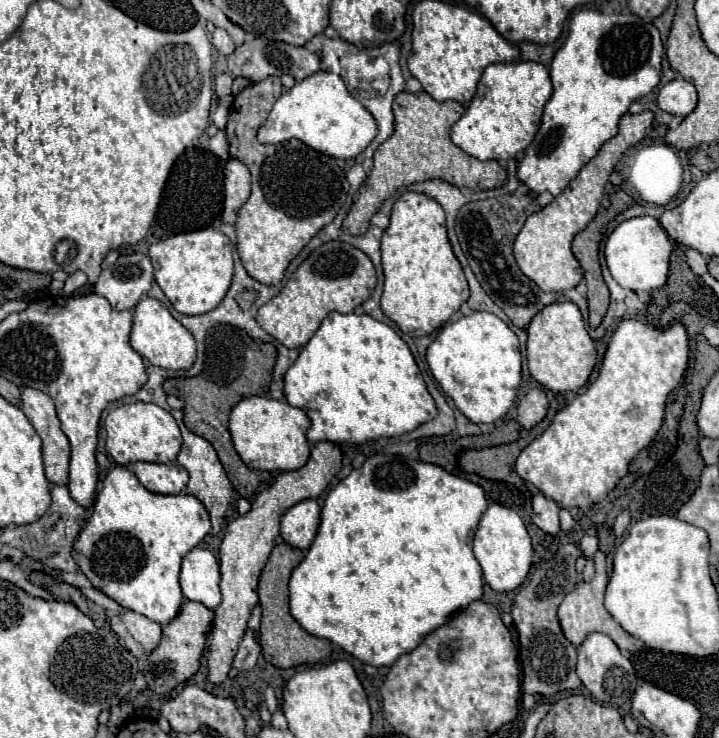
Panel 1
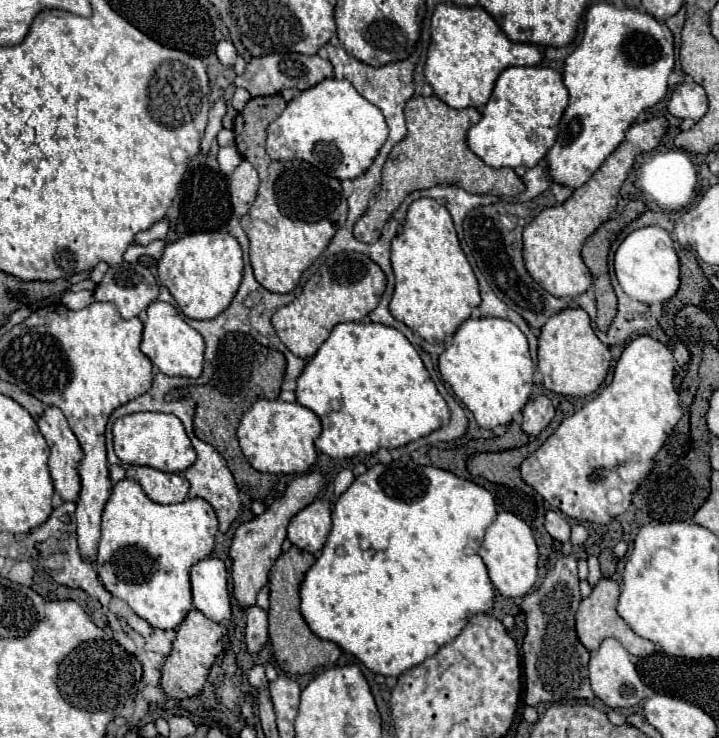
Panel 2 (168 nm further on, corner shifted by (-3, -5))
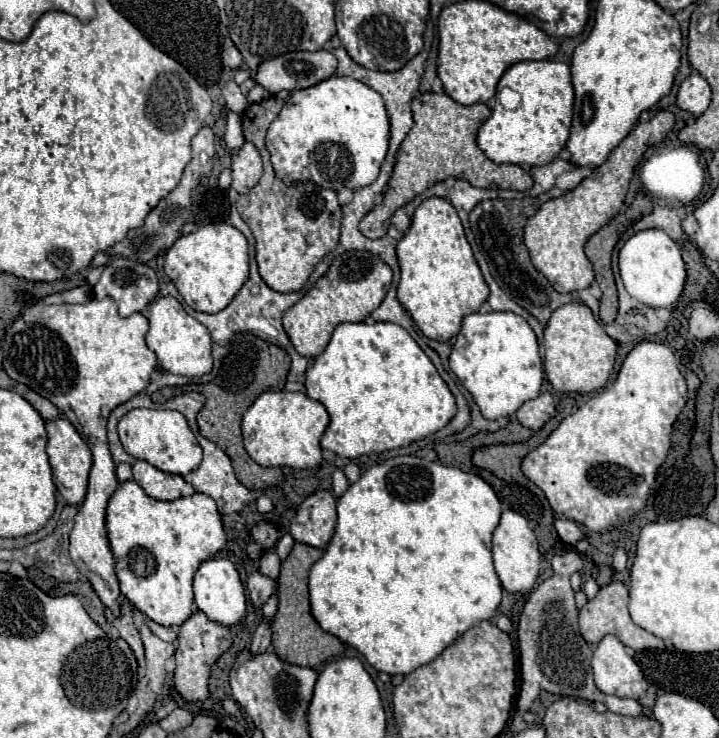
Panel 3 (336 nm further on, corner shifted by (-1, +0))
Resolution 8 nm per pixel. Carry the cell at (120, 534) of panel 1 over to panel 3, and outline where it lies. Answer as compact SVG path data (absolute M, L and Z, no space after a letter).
M135 480L121 482L107 504L107 538L115 556L115 574L121 592L143 614L161 626L179 626L191 616L193 604L193 574L201 562L213 558L225 546L225 532L217 504L207 494L183 496L171 502L161 502L143 492Z

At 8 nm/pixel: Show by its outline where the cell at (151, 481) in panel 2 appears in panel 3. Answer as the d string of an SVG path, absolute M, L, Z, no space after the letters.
M143 460L133 466L133 480L155 500L177 500L185 484L183 476L161 472Z

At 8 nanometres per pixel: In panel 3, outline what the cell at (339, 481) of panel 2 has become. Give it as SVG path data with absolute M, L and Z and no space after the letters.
M335 470L335 472L333 472L333 494L335 494L335 496L341 496L347 488L349 488L349 480L347 480L347 476L343 474L343 470Z

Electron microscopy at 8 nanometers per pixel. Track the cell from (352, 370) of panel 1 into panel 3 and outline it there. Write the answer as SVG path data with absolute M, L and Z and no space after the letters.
M343 322L333 330L327 348L313 358L313 364L305 372L305 394L317 400L329 412L329 426L321 438L321 448L327 448L345 458L357 458L361 454L385 452L401 446L409 446L443 426L455 416L455 398L447 384L437 374L433 362L409 336L409 332L393 322Z

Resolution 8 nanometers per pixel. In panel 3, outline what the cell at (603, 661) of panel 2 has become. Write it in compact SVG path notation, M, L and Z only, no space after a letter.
M605 636L599 642L593 652L591 668L595 684L603 694L639 700L647 692L647 680L617 636Z

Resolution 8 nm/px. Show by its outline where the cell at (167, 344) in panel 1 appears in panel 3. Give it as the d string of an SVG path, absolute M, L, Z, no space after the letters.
M159 296L149 304L149 332L147 346L157 354L159 364L171 372L181 376L203 376L213 368L211 358L211 338L209 330L191 318L183 306L173 296Z

